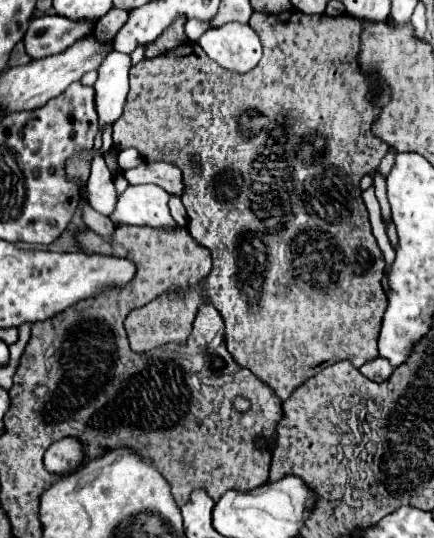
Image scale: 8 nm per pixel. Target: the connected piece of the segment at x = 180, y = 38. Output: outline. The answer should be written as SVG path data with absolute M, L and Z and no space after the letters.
M178 16L178 20L174 20L174 24L170 24L170 28L166 28L166 32L162 32L162 36L158 36L158 40L154 40L146 46L144 58L162 56L162 54L178 48L178 44L188 42L188 38L184 34L184 22L186 20L182 20L182 16Z

